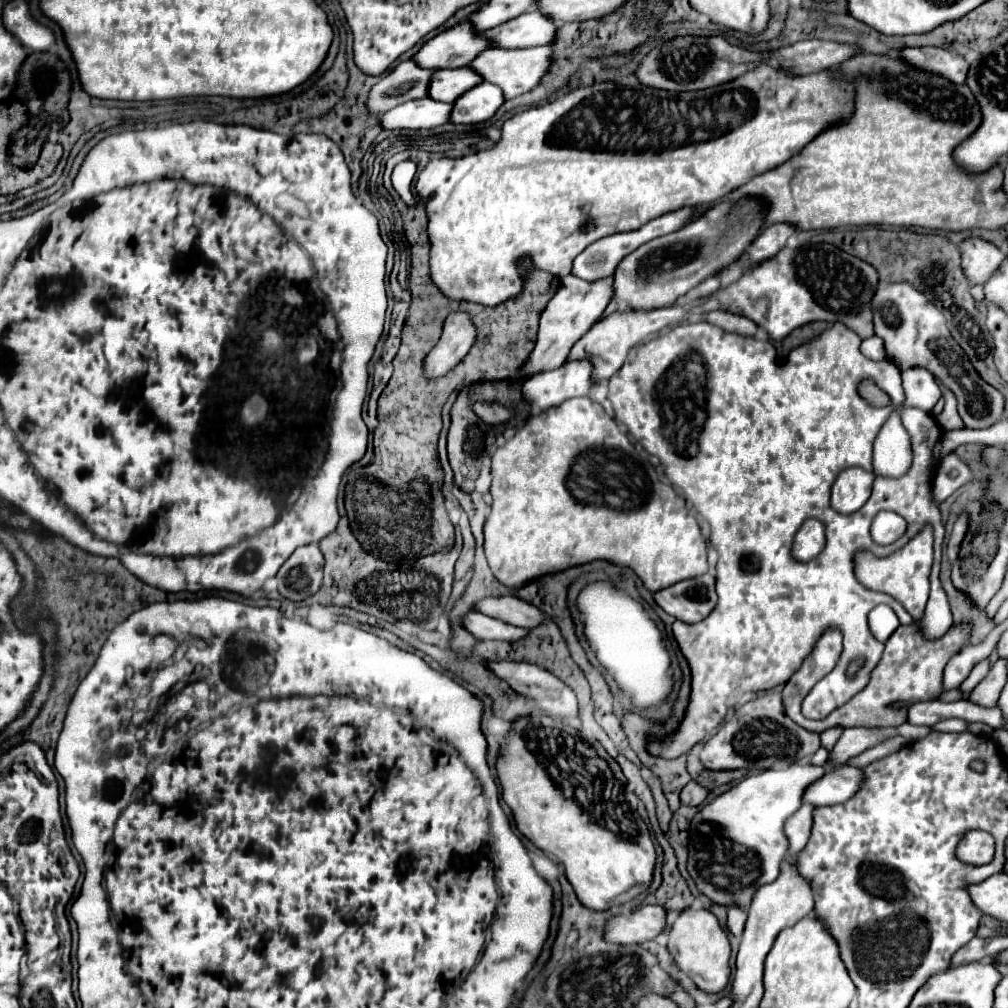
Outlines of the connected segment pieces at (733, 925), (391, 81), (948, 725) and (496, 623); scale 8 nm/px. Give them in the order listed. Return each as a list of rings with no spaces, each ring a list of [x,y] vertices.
[[[729,906],[729,918],[727,918],[727,926],[729,930],[739,936],[743,932],[743,926],[745,926],[745,920],[747,920],[747,910],[739,908],[739,906]]]
[[[413,60],[401,62],[389,76],[373,86],[369,96],[371,112],[387,112],[407,100],[429,96],[429,78],[437,70],[425,70]]]
[[[947,718],[947,720],[941,720],[935,726],[931,726],[931,730],[935,730],[935,732],[965,732],[967,726],[965,726],[965,720]]]
[[[469,612],[463,618],[463,626],[479,640],[501,640],[501,642],[517,642],[529,634],[527,628],[511,626],[497,618],[485,616],[481,612]]]

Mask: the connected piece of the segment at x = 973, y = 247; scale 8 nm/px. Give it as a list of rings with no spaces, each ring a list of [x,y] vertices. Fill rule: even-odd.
[[[969,238],[959,244],[963,258],[963,272],[969,280],[969,286],[983,286],[989,280],[989,274],[1001,266],[1005,260],[1003,252],[981,238]]]

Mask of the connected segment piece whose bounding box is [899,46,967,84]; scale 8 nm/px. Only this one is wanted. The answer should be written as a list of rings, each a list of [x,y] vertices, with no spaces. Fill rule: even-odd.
[[[925,46],[925,48],[903,48],[899,52],[901,58],[905,58],[909,64],[941,74],[945,78],[949,78],[955,84],[963,84],[965,76],[967,76],[967,62],[959,56],[949,54],[943,48],[933,48],[933,46]]]

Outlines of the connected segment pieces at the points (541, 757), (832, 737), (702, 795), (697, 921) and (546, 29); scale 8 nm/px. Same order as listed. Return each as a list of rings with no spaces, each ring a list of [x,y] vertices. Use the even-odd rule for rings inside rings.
[[[529,716],[525,720],[515,720],[513,724],[513,730],[511,730],[511,736],[507,740],[507,744],[503,746],[503,752],[497,760],[497,774],[499,774],[499,780],[501,780],[501,788],[503,788],[503,800],[505,804],[511,808],[513,812],[513,820],[515,820],[515,826],[517,830],[527,838],[531,840],[539,850],[547,852],[547,854],[553,854],[563,866],[565,866],[565,874],[567,874],[567,880],[571,882],[579,902],[589,908],[589,910],[595,910],[595,912],[605,912],[609,910],[609,904],[617,904],[621,900],[623,894],[627,894],[631,888],[637,888],[637,886],[651,886],[653,882],[653,870],[655,870],[655,862],[657,862],[657,854],[655,854],[655,846],[653,846],[653,840],[651,840],[651,832],[647,828],[647,824],[641,820],[639,812],[637,812],[637,796],[627,788],[627,782],[625,782],[625,776],[621,774],[621,768],[617,766],[617,762],[605,752],[605,748],[595,740],[595,738],[589,738],[587,734],[581,734],[579,730],[563,724],[559,718],[553,718],[553,716]],[[563,792],[575,792],[573,798],[565,798]]]
[[[840,727],[829,728],[820,734],[821,745],[830,752],[839,740],[843,729]]]
[[[693,780],[681,792],[681,804],[687,804],[687,806],[701,806],[705,798],[707,798],[707,788]]]
[[[683,910],[669,930],[669,952],[675,964],[685,972],[703,992],[719,994],[731,982],[731,944],[727,932],[719,926],[717,918],[709,910]]]
[[[541,10],[521,14],[497,28],[485,30],[485,38],[493,42],[493,48],[533,48],[547,46],[557,36],[557,24]]]

